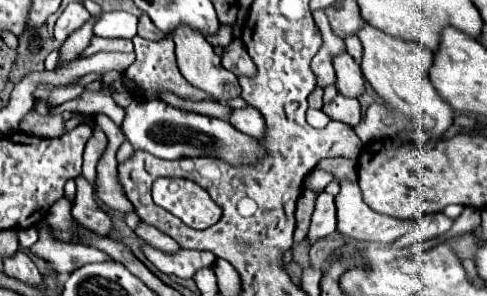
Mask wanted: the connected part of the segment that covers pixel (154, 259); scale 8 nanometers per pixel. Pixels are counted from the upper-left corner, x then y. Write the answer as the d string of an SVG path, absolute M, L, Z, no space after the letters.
M145 245L143 251L145 251L147 259L149 259L159 271L169 273L169 275L177 275L177 277L181 277L181 279L193 277L195 271L199 271L199 269L203 269L203 267L211 267L217 259L215 254L206 250L179 249L177 253L169 255L169 253L157 251L157 249L151 247L151 245Z

